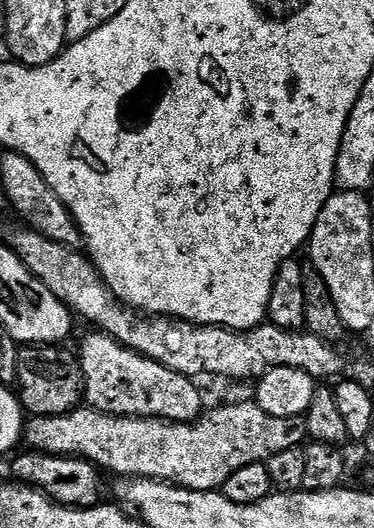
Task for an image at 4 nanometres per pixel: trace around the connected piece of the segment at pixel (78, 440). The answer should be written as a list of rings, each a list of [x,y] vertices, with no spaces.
[[[248,401],[241,405],[224,405],[213,413],[205,412],[200,420],[191,423],[161,421],[159,417],[116,417],[112,413],[99,413],[96,409],[81,407],[57,417],[32,417],[24,426],[22,441],[29,450],[48,453],[51,457],[78,457],[90,461],[109,474],[117,473],[120,479],[163,481],[165,485],[181,485],[190,491],[210,493],[223,490],[226,479],[230,479],[234,471],[267,463],[282,451],[303,446],[308,437],[304,417],[266,415],[259,405]]]

